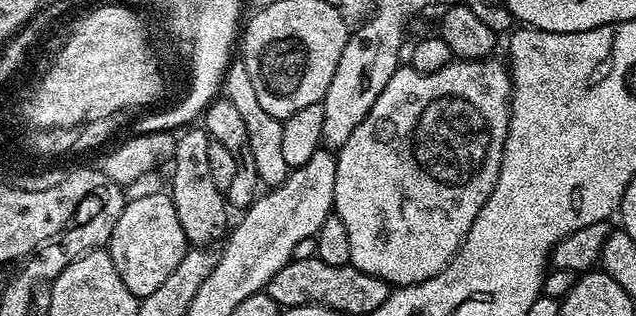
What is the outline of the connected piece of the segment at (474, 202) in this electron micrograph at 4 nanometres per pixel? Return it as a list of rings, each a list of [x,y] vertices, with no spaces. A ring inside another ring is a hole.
[[[496,59],[481,61],[451,60],[441,71],[422,73],[410,67],[401,67],[385,83],[385,91],[377,95],[377,103],[369,107],[369,115],[357,123],[353,135],[345,139],[343,145],[338,146],[335,166],[337,179],[333,183],[334,216],[345,223],[345,232],[349,235],[349,259],[351,265],[365,275],[375,275],[377,279],[385,279],[385,283],[392,287],[404,285],[419,285],[425,279],[437,275],[455,258],[455,252],[461,247],[465,235],[469,235],[469,227],[473,227],[473,219],[481,215],[481,207],[489,199],[493,187],[497,183],[497,175],[501,171],[503,148],[507,138],[507,128],[511,122],[511,74],[508,66]]]

